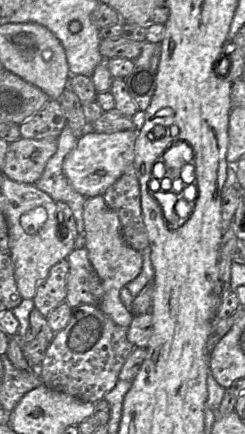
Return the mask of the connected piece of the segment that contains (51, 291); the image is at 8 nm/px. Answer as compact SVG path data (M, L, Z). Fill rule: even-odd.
M62 259L50 268L46 279L38 286L33 301L44 317L65 301L68 272L69 262Z

